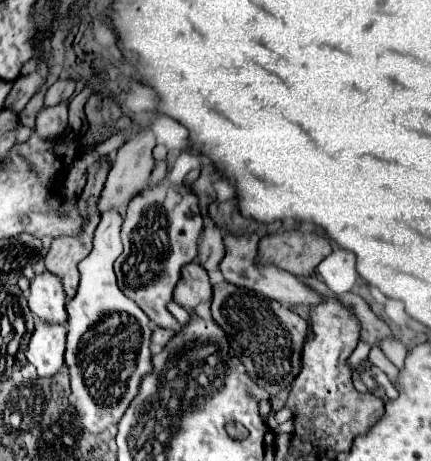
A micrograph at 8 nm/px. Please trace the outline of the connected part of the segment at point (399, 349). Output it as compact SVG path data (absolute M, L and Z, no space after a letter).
M386 338L384 342L382 342L382 350L384 350L384 354L388 356L388 360L398 368L398 370L402 370L404 368L404 358L406 358L406 346L400 342L400 340L396 340L396 338Z

